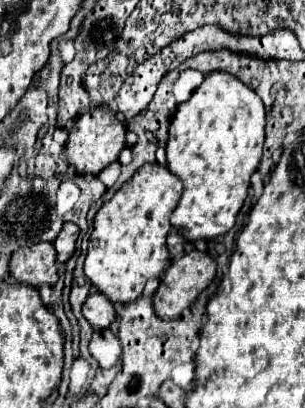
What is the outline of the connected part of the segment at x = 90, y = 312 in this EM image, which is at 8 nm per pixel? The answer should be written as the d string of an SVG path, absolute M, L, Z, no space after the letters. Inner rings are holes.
M101 293L89 295L83 305L83 315L91 323L93 329L107 329L115 321L115 307L113 303L105 301Z

